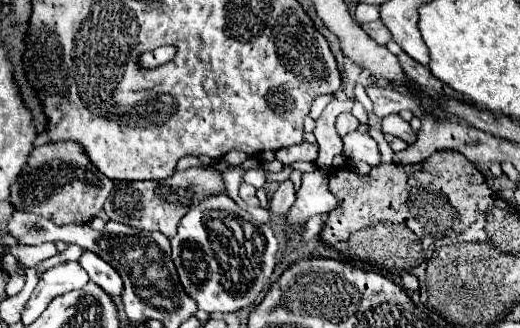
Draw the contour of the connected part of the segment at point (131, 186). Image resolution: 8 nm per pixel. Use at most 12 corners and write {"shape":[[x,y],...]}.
{"shape":[[214,167],[118,181],[108,219],[176,235],[186,209],[226,193]]}

